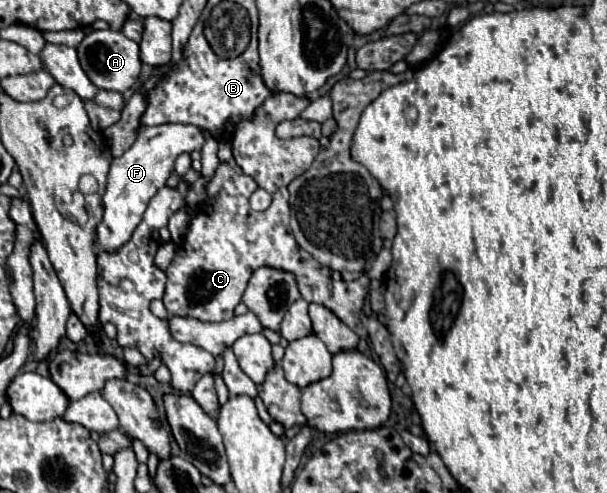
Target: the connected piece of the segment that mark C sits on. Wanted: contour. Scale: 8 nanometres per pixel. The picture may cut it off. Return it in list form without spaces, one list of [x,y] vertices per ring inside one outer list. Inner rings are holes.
[[[221,163],[215,171],[215,175],[209,179],[205,191],[207,191],[207,207],[203,213],[195,215],[189,221],[189,231],[185,235],[183,247],[177,250],[175,259],[171,265],[165,269],[165,275],[169,279],[163,295],[163,303],[171,315],[179,317],[193,317],[199,321],[209,321],[209,323],[219,323],[225,319],[233,317],[235,307],[241,303],[243,291],[247,287],[247,281],[251,279],[251,273],[257,271],[259,267],[273,267],[279,271],[293,273],[301,291],[301,297],[309,303],[319,303],[333,311],[349,329],[353,329],[361,339],[367,339],[367,329],[359,321],[359,313],[363,307],[363,299],[369,291],[369,277],[363,275],[361,279],[355,281],[333,281],[333,301],[331,301],[331,273],[325,265],[317,263],[317,275],[315,275],[315,259],[303,251],[297,241],[291,235],[289,229],[289,191],[287,187],[281,187],[273,195],[273,203],[267,211],[253,211],[249,204],[249,198],[253,191],[256,190],[256,183],[253,178],[243,173],[237,173],[235,167],[229,167],[229,163]]]

